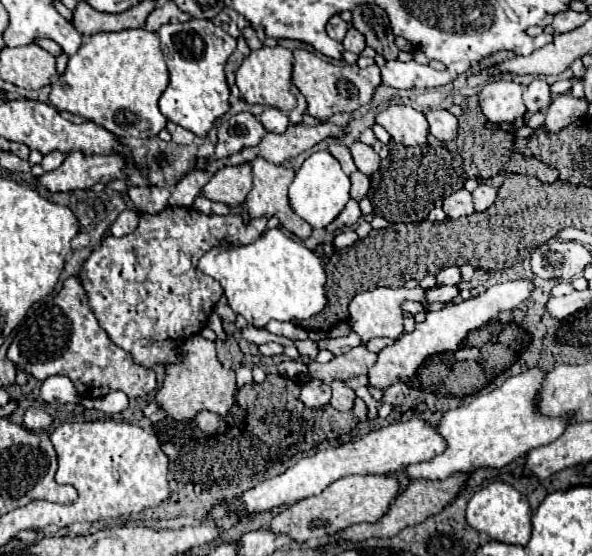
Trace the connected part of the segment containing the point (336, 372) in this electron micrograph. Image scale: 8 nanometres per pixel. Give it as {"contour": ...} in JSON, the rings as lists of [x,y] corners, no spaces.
{"contour":[[[364,345],[354,347],[350,353],[334,357],[330,363],[308,363],[308,371],[314,379],[320,379],[324,383],[332,383],[334,379],[352,379],[356,375],[364,375],[370,371],[370,367],[376,363],[378,355],[370,353]]]}

